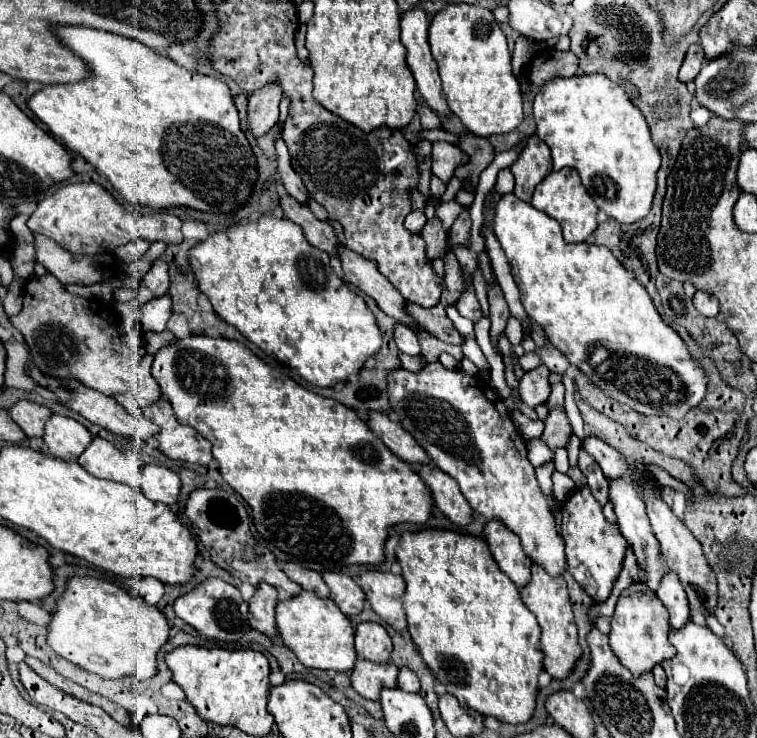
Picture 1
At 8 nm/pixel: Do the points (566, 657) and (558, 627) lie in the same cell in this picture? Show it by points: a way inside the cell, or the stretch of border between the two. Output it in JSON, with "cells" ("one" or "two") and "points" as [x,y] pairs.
{"cells":"one","points":[[559,653]]}

